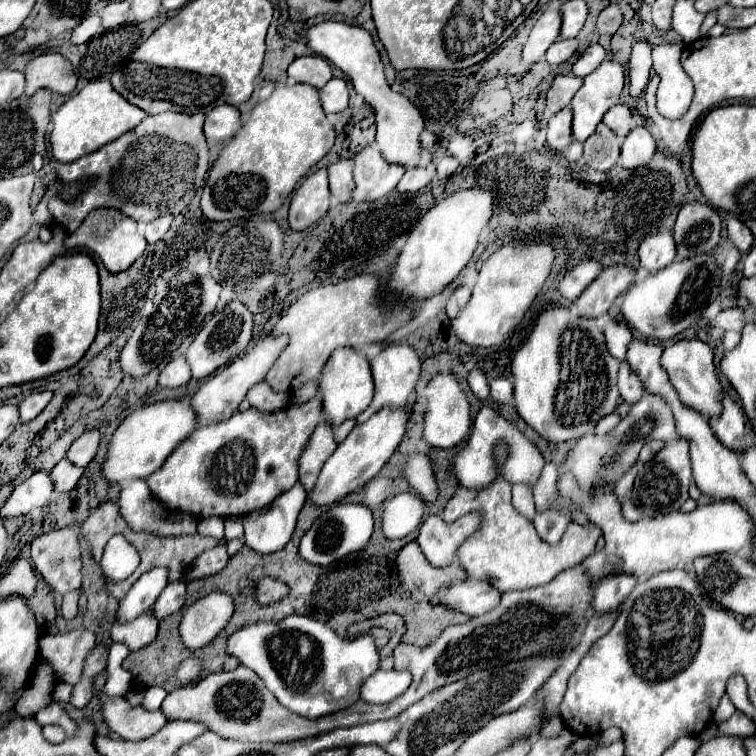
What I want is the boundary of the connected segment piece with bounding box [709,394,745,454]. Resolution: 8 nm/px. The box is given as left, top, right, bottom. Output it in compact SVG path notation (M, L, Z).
M725 394L723 396L723 412L719 418L709 420L715 436L721 440L721 444L725 444L727 448L731 448L733 452L741 454L745 450L745 414L743 410Z

